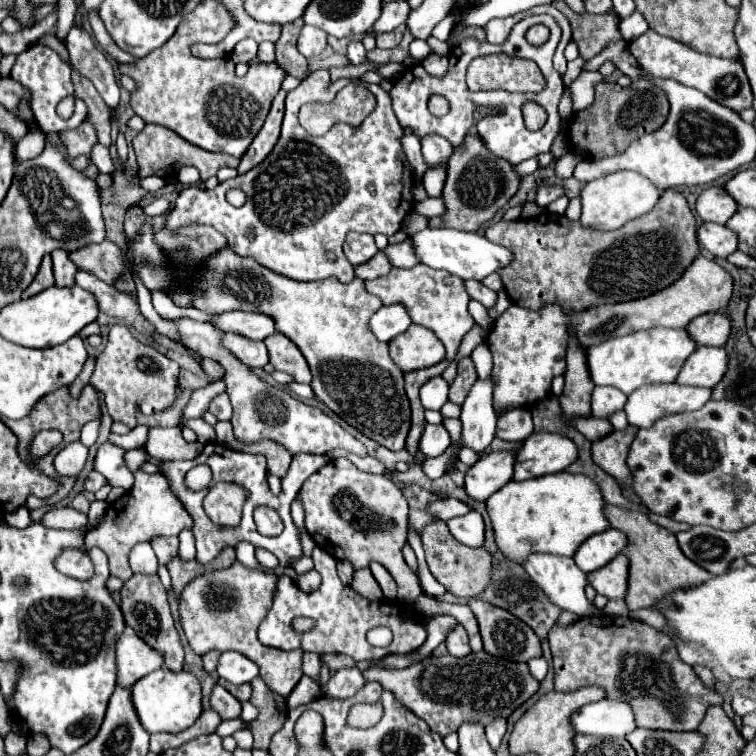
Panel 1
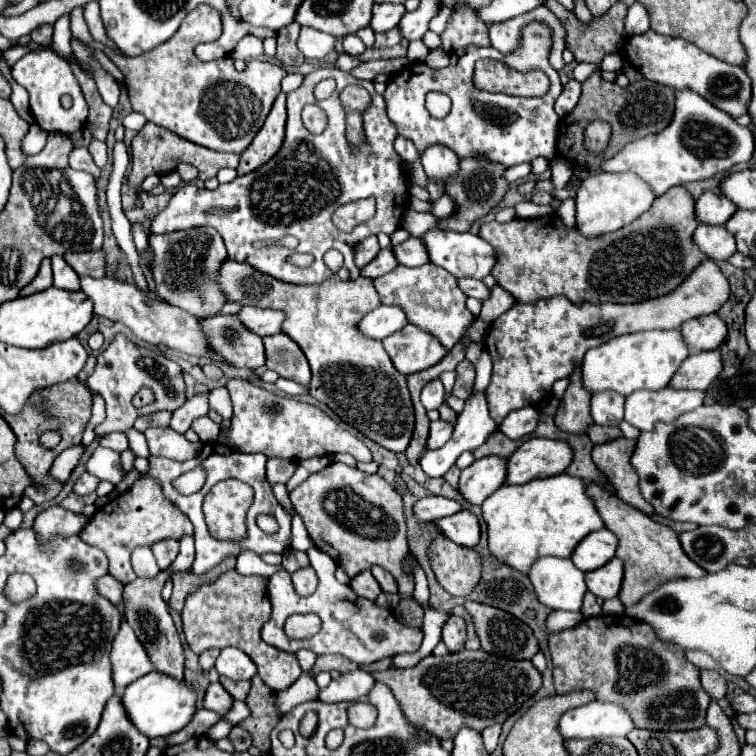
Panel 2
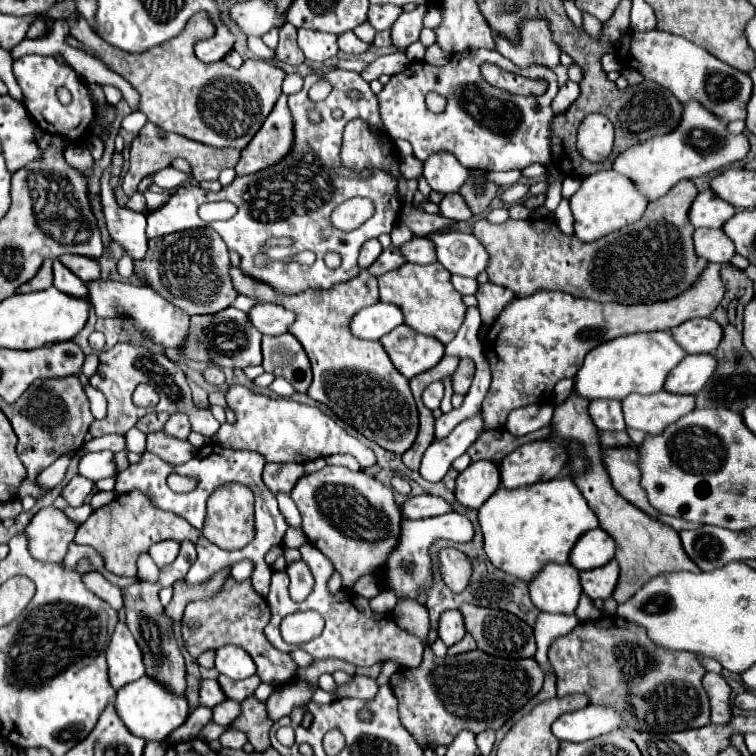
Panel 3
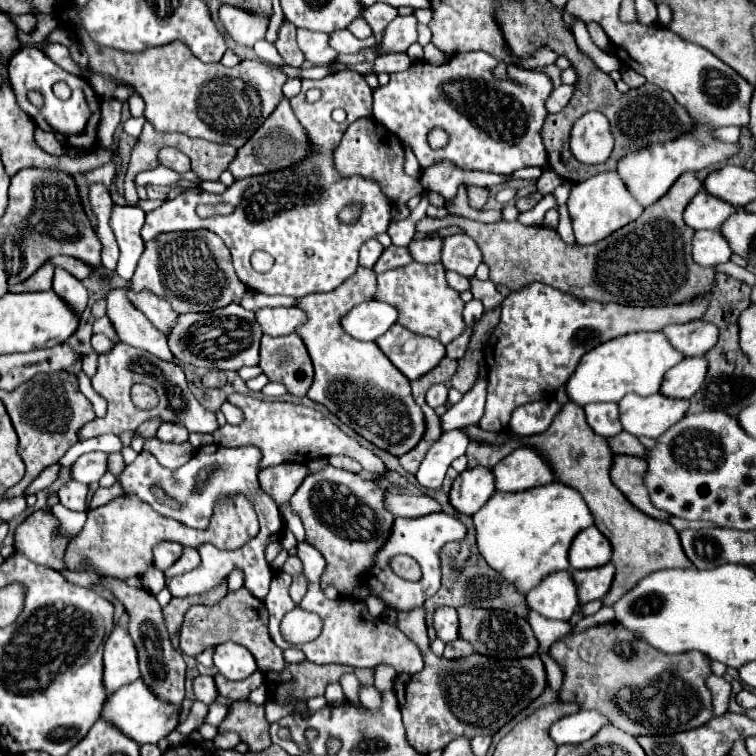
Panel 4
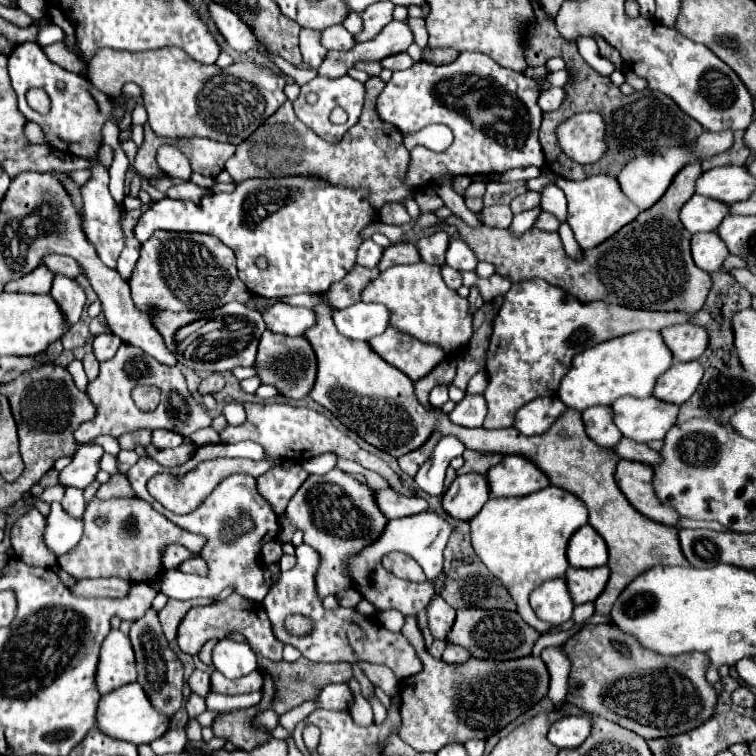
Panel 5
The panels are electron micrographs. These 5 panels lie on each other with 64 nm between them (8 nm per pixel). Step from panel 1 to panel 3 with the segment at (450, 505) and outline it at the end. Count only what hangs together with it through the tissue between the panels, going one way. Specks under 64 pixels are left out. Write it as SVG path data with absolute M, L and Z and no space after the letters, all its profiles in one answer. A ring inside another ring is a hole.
M422 494L422 496L410 496L402 506L400 512L406 518L430 518L436 514L446 514L450 512L450 504L446 500L442 500L440 496L430 496L430 494Z

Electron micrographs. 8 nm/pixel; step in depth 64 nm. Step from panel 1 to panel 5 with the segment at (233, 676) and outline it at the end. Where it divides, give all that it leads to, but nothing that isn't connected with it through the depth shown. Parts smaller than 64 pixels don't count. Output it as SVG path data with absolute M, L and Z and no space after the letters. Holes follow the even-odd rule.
M224 638L214 646L212 662L216 670L220 670L226 678L232 678L232 680L246 676L248 672L258 668L256 654L252 652L252 648L248 644L234 642L230 638Z

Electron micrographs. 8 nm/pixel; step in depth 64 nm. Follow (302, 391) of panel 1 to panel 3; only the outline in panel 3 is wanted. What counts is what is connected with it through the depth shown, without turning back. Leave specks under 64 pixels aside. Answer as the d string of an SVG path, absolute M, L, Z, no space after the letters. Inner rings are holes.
M276 378L268 388L270 388L270 392L274 392L276 396L284 396L284 398L288 398L288 396L294 394L292 384L288 384L288 382L282 380L282 378Z

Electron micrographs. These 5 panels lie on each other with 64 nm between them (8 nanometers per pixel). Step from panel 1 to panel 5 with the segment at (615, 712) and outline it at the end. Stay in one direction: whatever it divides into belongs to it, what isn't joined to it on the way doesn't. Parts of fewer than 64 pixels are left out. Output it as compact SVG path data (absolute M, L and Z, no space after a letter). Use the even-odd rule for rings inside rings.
M568 716L556 720L548 730L548 740L556 748L578 748L590 734L590 718L588 716Z

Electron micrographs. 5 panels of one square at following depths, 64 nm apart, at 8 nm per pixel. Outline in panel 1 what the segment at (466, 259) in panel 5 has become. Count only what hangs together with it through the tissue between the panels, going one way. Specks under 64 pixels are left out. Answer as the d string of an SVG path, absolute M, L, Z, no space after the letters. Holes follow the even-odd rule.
M426 228L426 230L418 232L416 236L412 236L412 240L414 240L414 250L416 250L416 256L420 258L420 262L424 262L430 268L438 268L438 270L456 274L462 280L468 280L468 278L484 280L488 274L496 272L498 268L506 266L512 260L512 254L506 248L486 240L482 234L476 234L476 232Z

